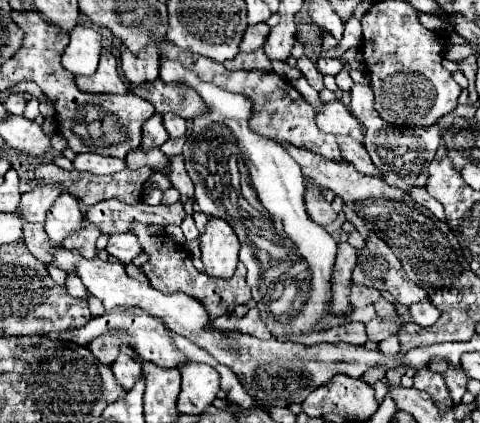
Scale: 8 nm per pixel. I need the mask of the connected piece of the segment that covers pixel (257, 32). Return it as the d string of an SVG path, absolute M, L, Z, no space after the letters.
M265 23L247 27L247 29L245 29L245 39L241 41L241 47L239 47L239 49L241 49L241 51L247 51L247 53L249 53L249 51L257 51L257 49L263 47L267 35L269 35L269 27L267 27Z

